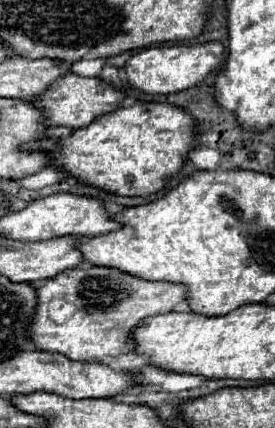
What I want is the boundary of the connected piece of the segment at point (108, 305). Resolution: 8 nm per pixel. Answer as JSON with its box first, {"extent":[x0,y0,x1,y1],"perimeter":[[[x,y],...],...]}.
{"extent":[30,265,186,361],"perimeter":[[[82,265],[74,269],[66,269],[56,277],[48,279],[46,285],[38,289],[38,311],[30,325],[30,337],[38,345],[38,349],[64,353],[72,361],[100,361],[104,357],[120,357],[136,351],[136,341],[132,337],[134,327],[140,325],[146,317],[164,315],[176,309],[176,305],[186,303],[186,287],[168,281],[146,281],[142,277],[134,277],[130,273],[122,273],[120,269]]]}

